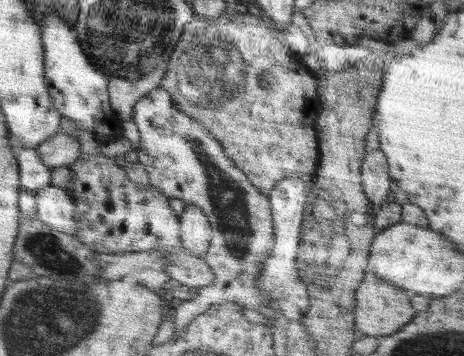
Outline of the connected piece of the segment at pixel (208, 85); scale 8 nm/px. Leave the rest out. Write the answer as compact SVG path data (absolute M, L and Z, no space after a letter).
M248 12L229 14L226 20L196 17L184 27L181 36L159 84L170 92L177 109L204 124L220 140L229 160L262 194L268 195L280 180L296 174L309 184L320 156L314 121L321 112L318 82L302 70L292 70L292 76L290 72L270 72L278 70L284 62L290 64L288 48L278 33L260 16Z

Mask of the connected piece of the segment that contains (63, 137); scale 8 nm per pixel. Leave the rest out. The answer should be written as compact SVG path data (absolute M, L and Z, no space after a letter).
M59 132L36 147L40 161L48 170L69 168L80 156L80 142L69 134Z

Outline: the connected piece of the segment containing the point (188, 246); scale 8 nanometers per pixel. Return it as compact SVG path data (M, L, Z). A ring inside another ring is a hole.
M190 204L186 205L178 218L183 248L191 255L204 258L214 231L208 222L208 217L198 205Z

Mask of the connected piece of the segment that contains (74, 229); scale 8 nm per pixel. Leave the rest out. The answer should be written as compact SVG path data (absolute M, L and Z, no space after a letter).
M50 184L40 188L35 199L38 219L54 231L76 238L79 228L74 201L68 191Z

